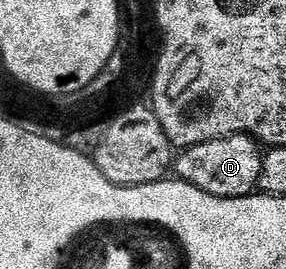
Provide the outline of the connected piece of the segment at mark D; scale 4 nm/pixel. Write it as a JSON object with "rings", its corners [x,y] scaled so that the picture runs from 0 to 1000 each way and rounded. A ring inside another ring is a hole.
{"rings":[[[836,494],[734,517],[720,532],[692,532],[640,558],[612,587],[608,643],[626,669],[692,695],[692,710],[720,725],[776,740],[832,740],[878,732],[899,714],[920,602],[923,569],[909,528],[860,494]]]}

